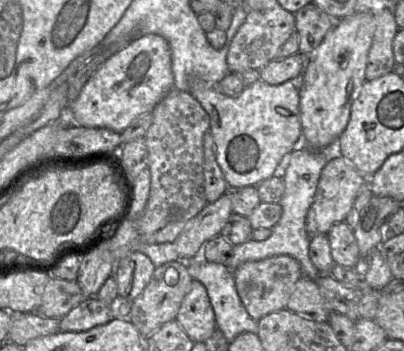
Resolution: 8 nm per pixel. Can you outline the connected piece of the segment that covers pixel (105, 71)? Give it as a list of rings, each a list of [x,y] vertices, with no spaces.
[[[143,35],[108,58],[88,79],[77,99],[68,104],[66,116],[54,122],[122,132],[139,115],[151,112],[172,88],[174,76],[169,43],[160,35]]]

